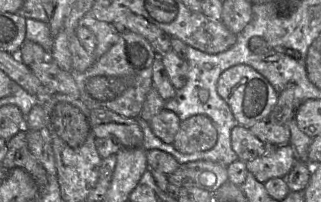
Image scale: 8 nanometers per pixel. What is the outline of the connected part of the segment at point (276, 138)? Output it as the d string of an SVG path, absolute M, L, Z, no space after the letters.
M289 84L279 93L278 101L269 116L254 124L250 128L251 132L272 147L290 144L289 125L299 106L294 97L293 84Z

